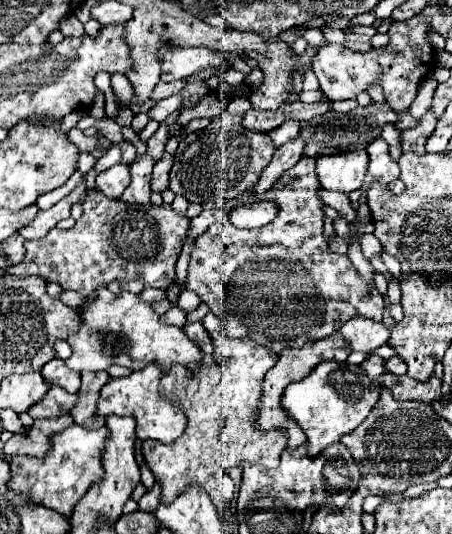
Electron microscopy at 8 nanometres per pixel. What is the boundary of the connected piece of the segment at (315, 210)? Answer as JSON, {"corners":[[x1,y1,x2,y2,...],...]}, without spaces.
{"corners":[[301,157,299,163,297,163,295,167,287,169,287,173,283,173,283,175,279,177,277,185,275,185,273,189,269,189,267,193,261,195,246,194,242,196,242,203,263,199,273,199,273,201,277,201,277,205,279,205,279,215,277,215,271,223,267,223,267,225,263,225,263,227,259,227,259,229,237,229,237,227,229,221,229,217,227,217,227,213,229,212,227,207,223,209,224,211,217,209,217,213,215,213,215,217,217,217,215,223,213,223,211,227,207,227,207,231,205,231,201,237,197,237,197,241,195,241,195,249,193,249,193,253,191,253,189,271,187,271,187,279,185,279,185,287,191,289,191,291,195,291,195,293,201,297,201,301,207,303,207,307,221,319,221,323,223,323,223,327,225,327,225,331,227,331,225,335,231,335,231,337,251,337,251,339,257,339,257,341,263,341,263,339,261,339,261,335,263,335,263,337,267,337,267,339,275,339,281,347,285,347,285,345,289,345,289,347,303,347,307,341,317,341,317,337,327,337,327,335,335,333,335,331,343,325,343,321,347,321,347,317,353,317,353,315,363,315,363,317,381,321,381,319,383,319,383,309,385,309,383,305,385,305,385,303,383,303,383,297,381,297,379,291,377,291,377,285,375,285,373,281,363,279,363,277,359,275,359,271,353,267,353,263,349,261,347,255,331,253,329,247,327,247,327,243,325,243,325,237,323,237,323,217,325,217,325,213,323,213,323,201,317,197,317,189,319,189,321,185,319,185,319,179,317,179,317,175,315,175,315,159,311,159,311,157]]}

